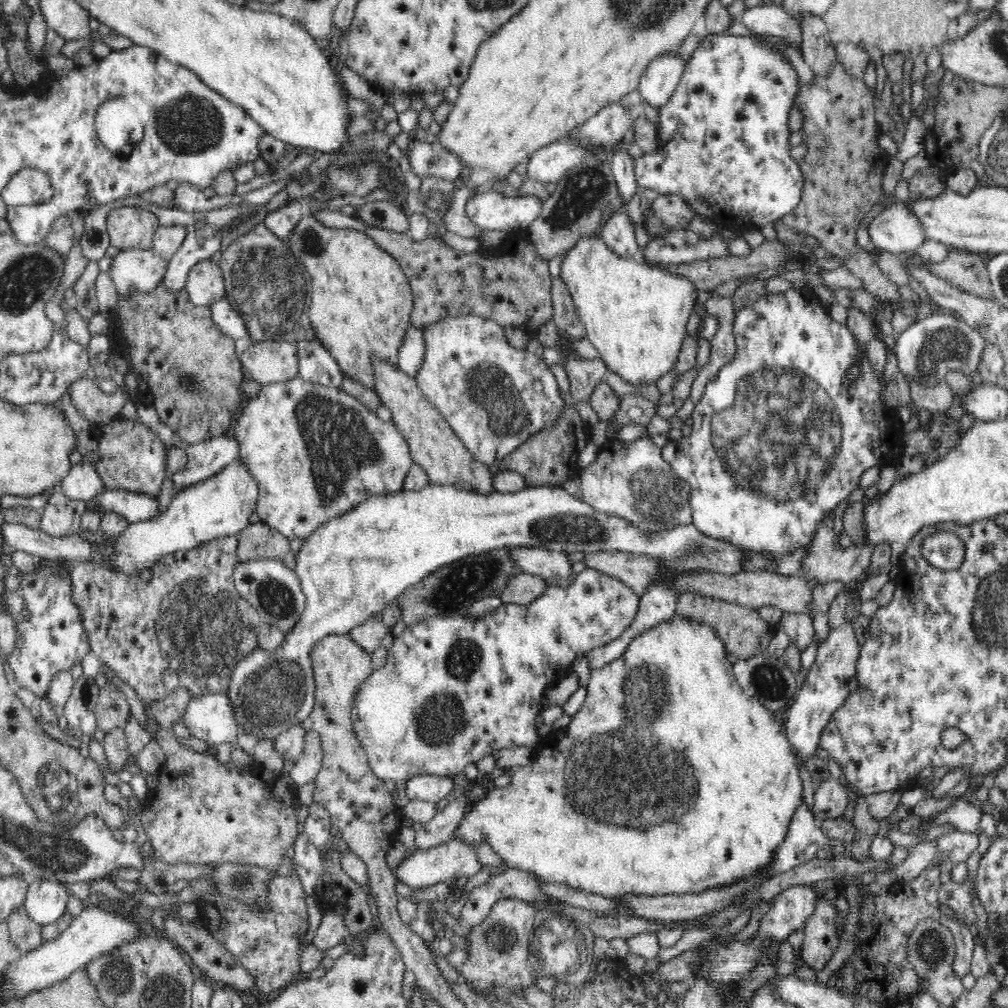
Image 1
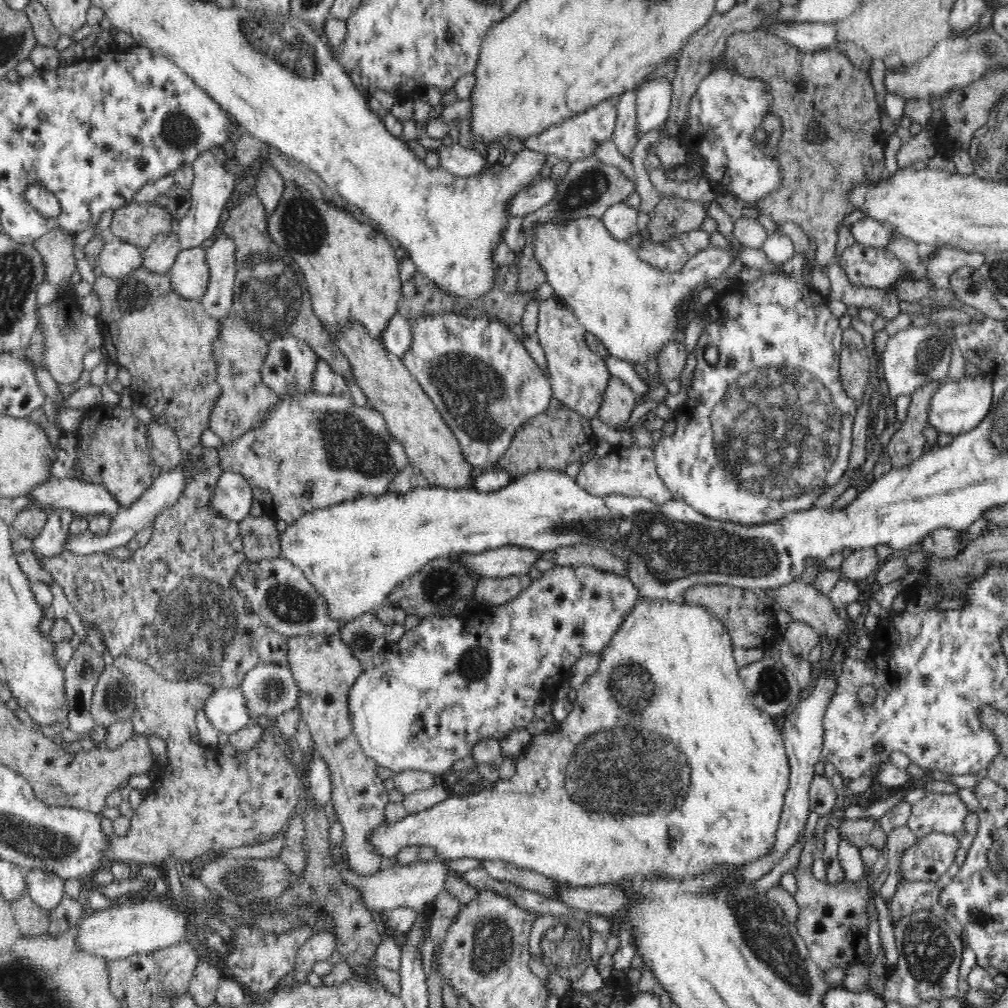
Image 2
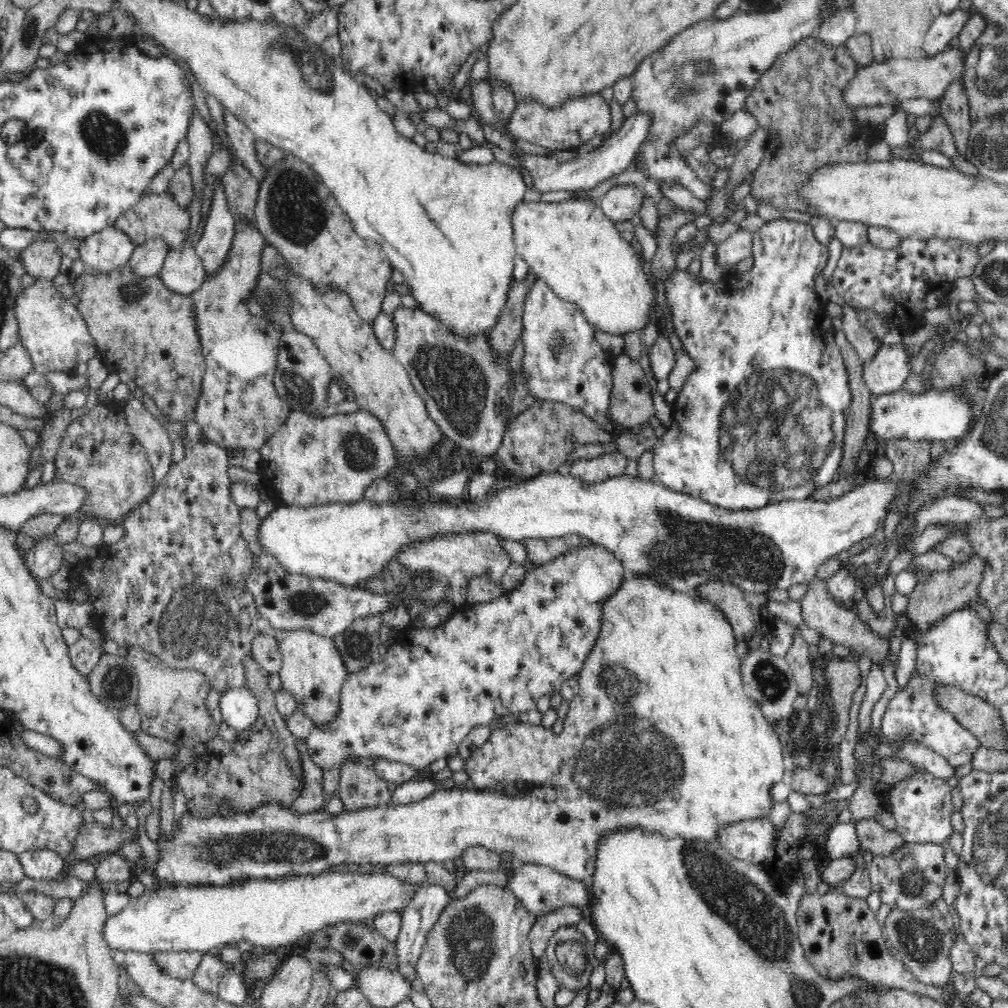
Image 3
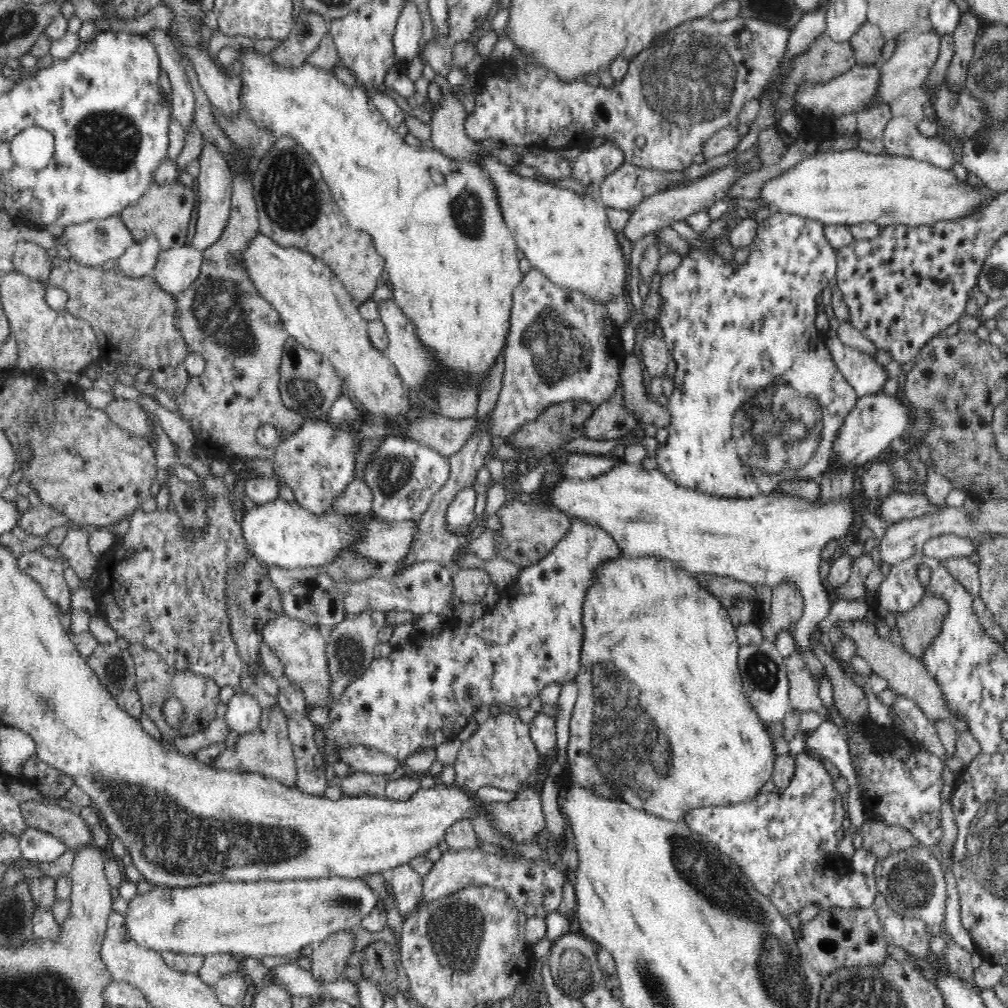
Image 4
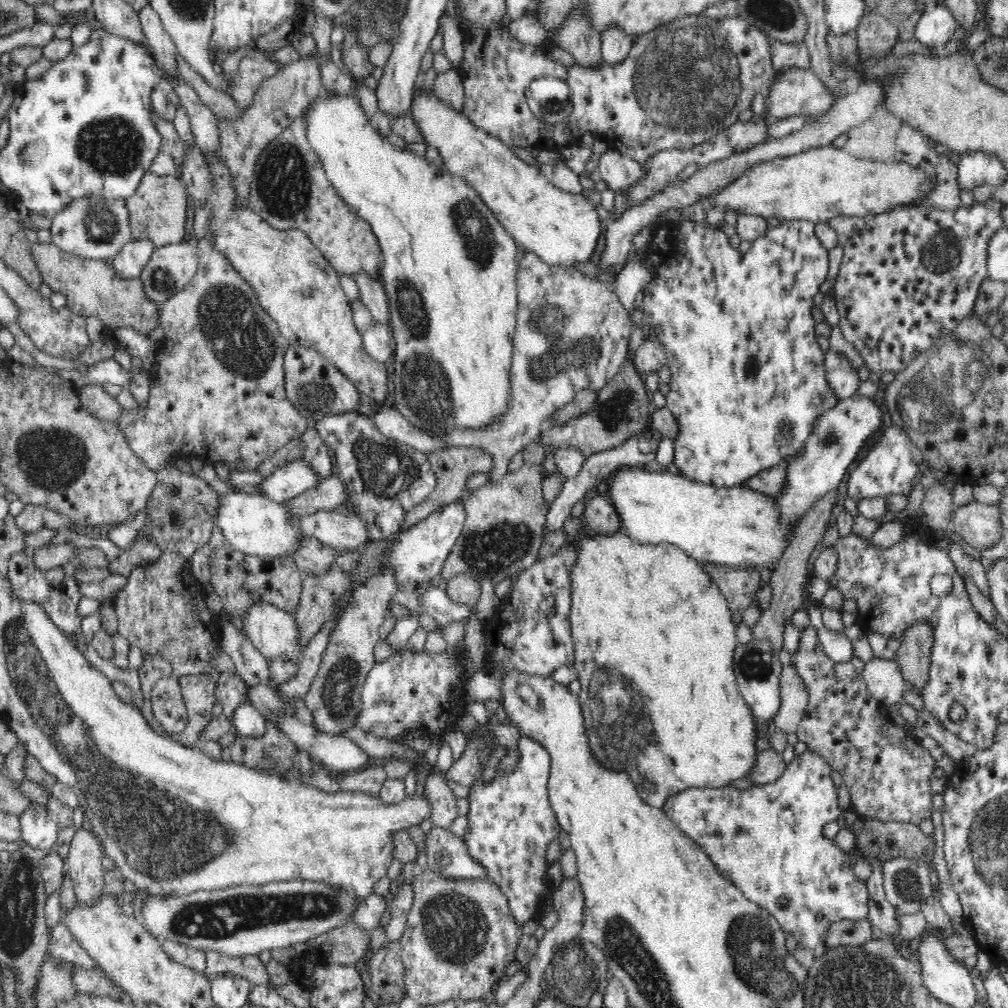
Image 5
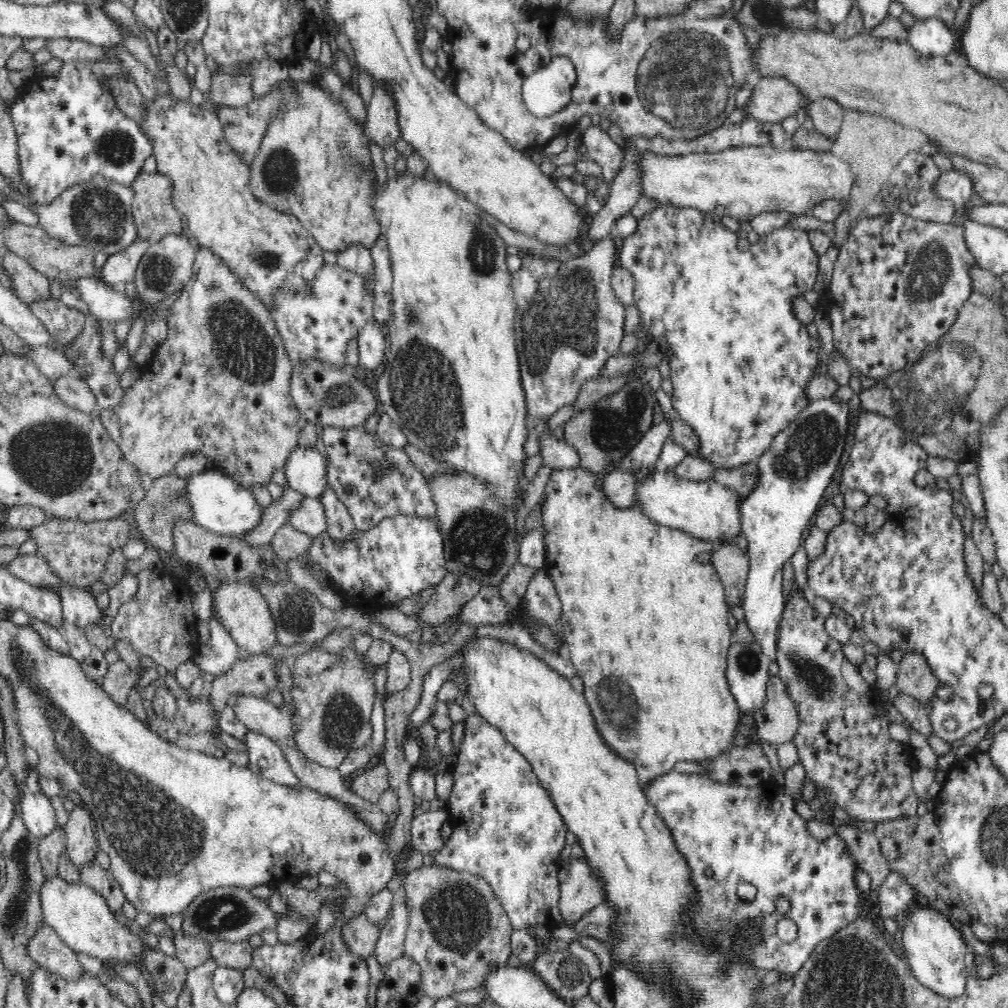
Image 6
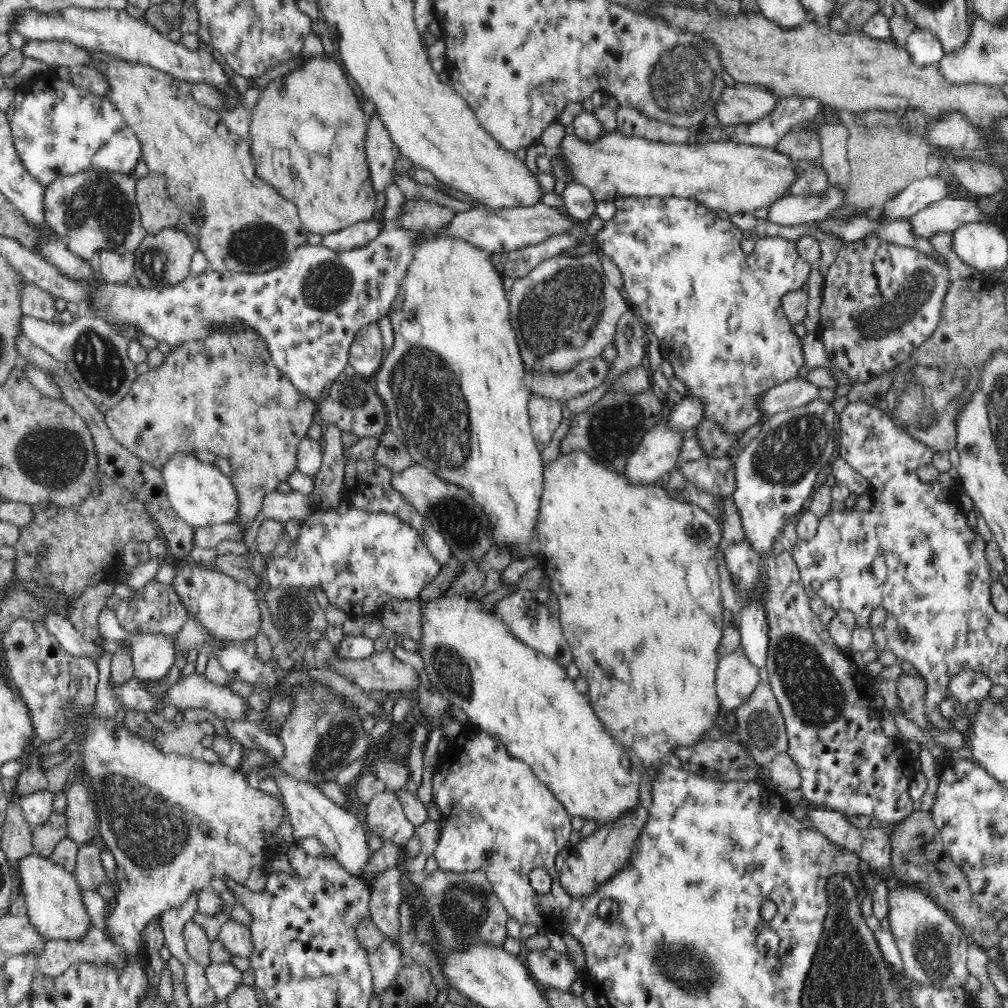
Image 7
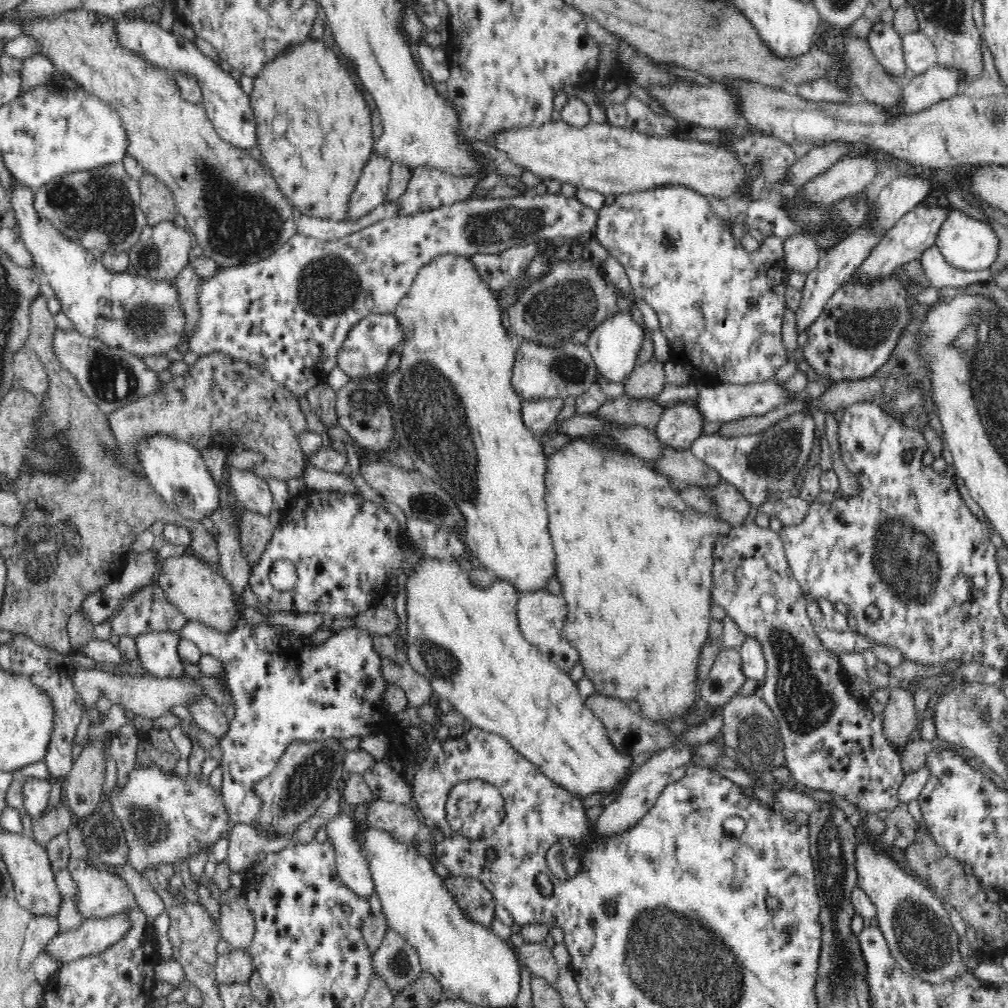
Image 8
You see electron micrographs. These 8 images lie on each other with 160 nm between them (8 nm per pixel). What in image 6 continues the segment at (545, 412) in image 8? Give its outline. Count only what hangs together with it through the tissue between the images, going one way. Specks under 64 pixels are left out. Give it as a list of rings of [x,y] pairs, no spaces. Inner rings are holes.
[[[546,418],[546,420],[538,422],[532,428],[539,441],[543,466],[549,466],[554,470],[562,470],[562,468],[575,468],[580,465],[578,451],[571,444],[568,444],[565,439],[556,439],[549,430],[548,421],[549,418]]]

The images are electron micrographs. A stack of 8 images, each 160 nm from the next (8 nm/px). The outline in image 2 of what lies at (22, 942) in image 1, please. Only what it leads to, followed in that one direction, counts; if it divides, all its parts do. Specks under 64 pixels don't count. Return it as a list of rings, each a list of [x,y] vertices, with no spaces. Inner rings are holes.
[[[28,894],[11,902],[11,911],[24,936],[42,936],[48,930],[48,910],[42,910]]]

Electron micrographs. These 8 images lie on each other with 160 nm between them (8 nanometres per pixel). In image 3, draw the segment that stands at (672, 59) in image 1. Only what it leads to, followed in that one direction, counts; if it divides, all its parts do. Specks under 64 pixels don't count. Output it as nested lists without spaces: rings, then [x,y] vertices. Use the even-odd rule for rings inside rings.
[[[635,113],[627,118],[620,129],[610,135],[602,144],[591,152],[574,156],[571,162],[558,162],[545,155],[523,153],[522,164],[532,176],[533,187],[538,194],[554,192],[554,190],[585,191],[598,186],[600,182],[620,174],[630,166],[638,146],[646,140],[647,131],[650,130],[650,117],[646,113]]]

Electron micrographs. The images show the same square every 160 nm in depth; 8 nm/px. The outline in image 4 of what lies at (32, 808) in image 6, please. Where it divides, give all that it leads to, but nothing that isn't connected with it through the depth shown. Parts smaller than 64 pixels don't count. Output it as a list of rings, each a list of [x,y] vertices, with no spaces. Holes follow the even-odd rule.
[[[30,826],[18,839],[22,859],[27,863],[54,862],[66,850],[66,845],[54,835]]]

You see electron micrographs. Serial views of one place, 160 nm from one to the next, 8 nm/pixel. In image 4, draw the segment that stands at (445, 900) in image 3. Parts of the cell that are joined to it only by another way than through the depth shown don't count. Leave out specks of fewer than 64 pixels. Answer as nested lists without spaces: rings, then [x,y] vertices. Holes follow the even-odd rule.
[[[449,848],[441,854],[438,861],[432,864],[432,871],[423,880],[421,899],[416,908],[430,902],[431,899],[456,894],[467,887],[488,885],[508,893],[516,906],[528,917],[539,916],[546,918],[560,906],[565,886],[571,879],[570,874],[562,870],[554,861],[542,860],[513,860],[494,853],[480,851],[479,848],[470,850],[454,850]]]

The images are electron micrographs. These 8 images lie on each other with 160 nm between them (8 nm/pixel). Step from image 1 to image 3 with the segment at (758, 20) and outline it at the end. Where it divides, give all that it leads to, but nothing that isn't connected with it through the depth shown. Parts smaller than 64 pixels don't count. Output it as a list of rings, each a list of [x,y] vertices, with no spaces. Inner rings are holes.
[[[853,5],[834,12],[814,32],[818,40],[828,42],[832,46],[844,45],[854,35],[856,28],[856,13]]]

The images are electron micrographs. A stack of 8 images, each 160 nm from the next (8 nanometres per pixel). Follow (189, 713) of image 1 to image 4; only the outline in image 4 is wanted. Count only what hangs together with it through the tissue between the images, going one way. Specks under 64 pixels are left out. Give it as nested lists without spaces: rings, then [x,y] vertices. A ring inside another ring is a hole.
[[[236,690],[228,698],[227,706],[224,719],[230,730],[236,730],[240,736],[245,736],[258,728],[262,707],[254,696],[242,690]]]

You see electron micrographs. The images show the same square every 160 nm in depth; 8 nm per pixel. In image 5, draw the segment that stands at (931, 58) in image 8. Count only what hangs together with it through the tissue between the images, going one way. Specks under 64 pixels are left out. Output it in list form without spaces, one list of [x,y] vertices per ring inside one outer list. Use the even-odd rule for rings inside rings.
[[[942,3],[922,13],[915,26],[915,39],[928,48],[942,46],[952,38],[956,27],[951,10]]]

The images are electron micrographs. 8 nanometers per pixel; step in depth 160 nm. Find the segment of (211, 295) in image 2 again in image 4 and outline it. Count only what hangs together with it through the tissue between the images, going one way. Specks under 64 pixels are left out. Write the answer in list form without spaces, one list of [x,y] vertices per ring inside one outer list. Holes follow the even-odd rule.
[[[205,138],[204,148],[202,148],[198,160],[200,163],[200,172],[195,182],[195,187],[198,188],[199,194],[199,213],[192,245],[198,250],[204,251],[222,236],[222,230],[226,228],[226,222],[228,216],[230,216],[230,196],[233,174],[230,172],[230,167],[226,162],[225,156],[211,142],[207,142]]]

